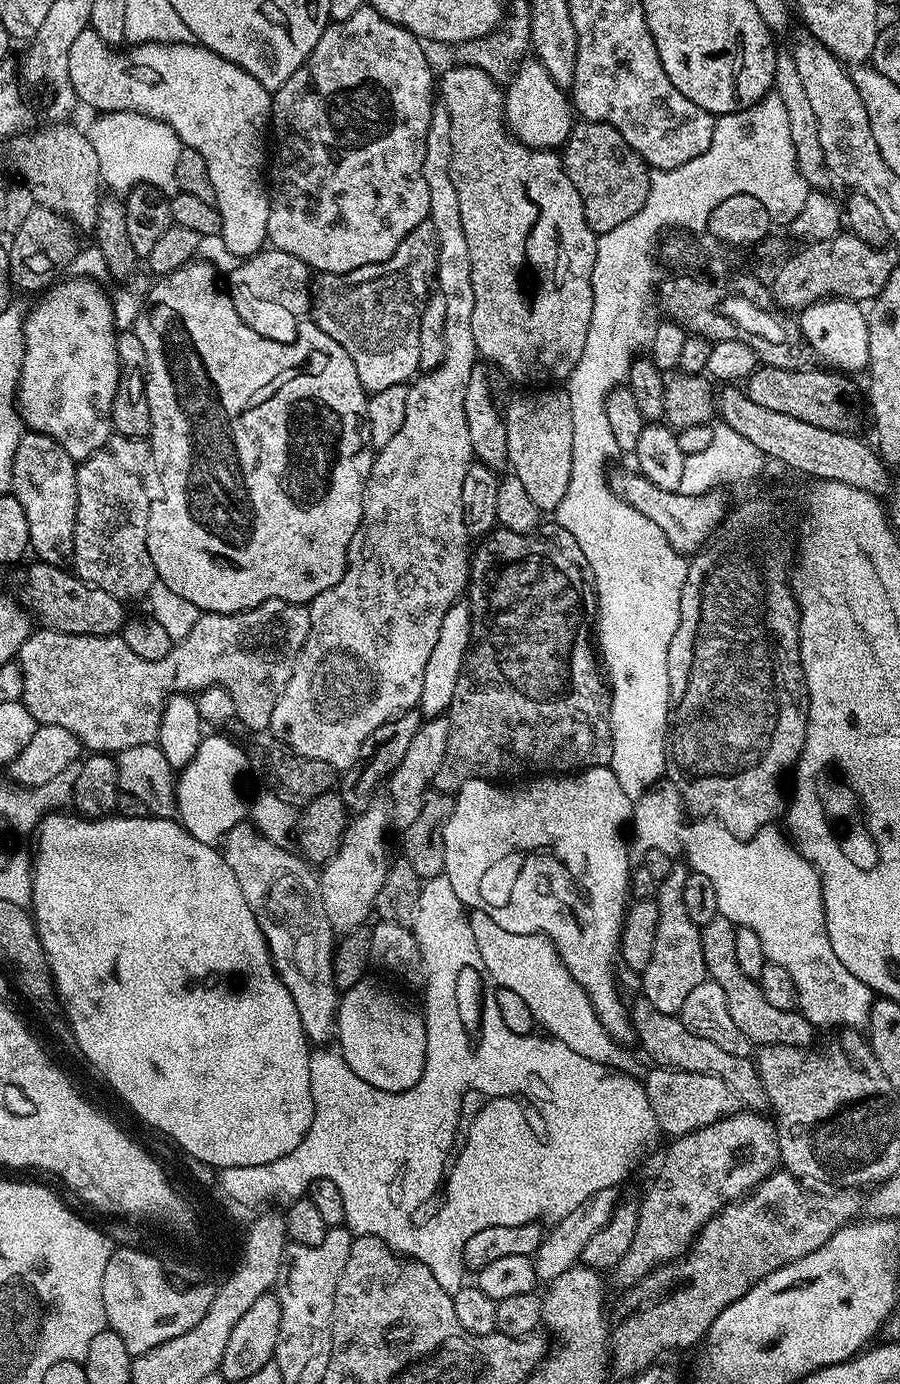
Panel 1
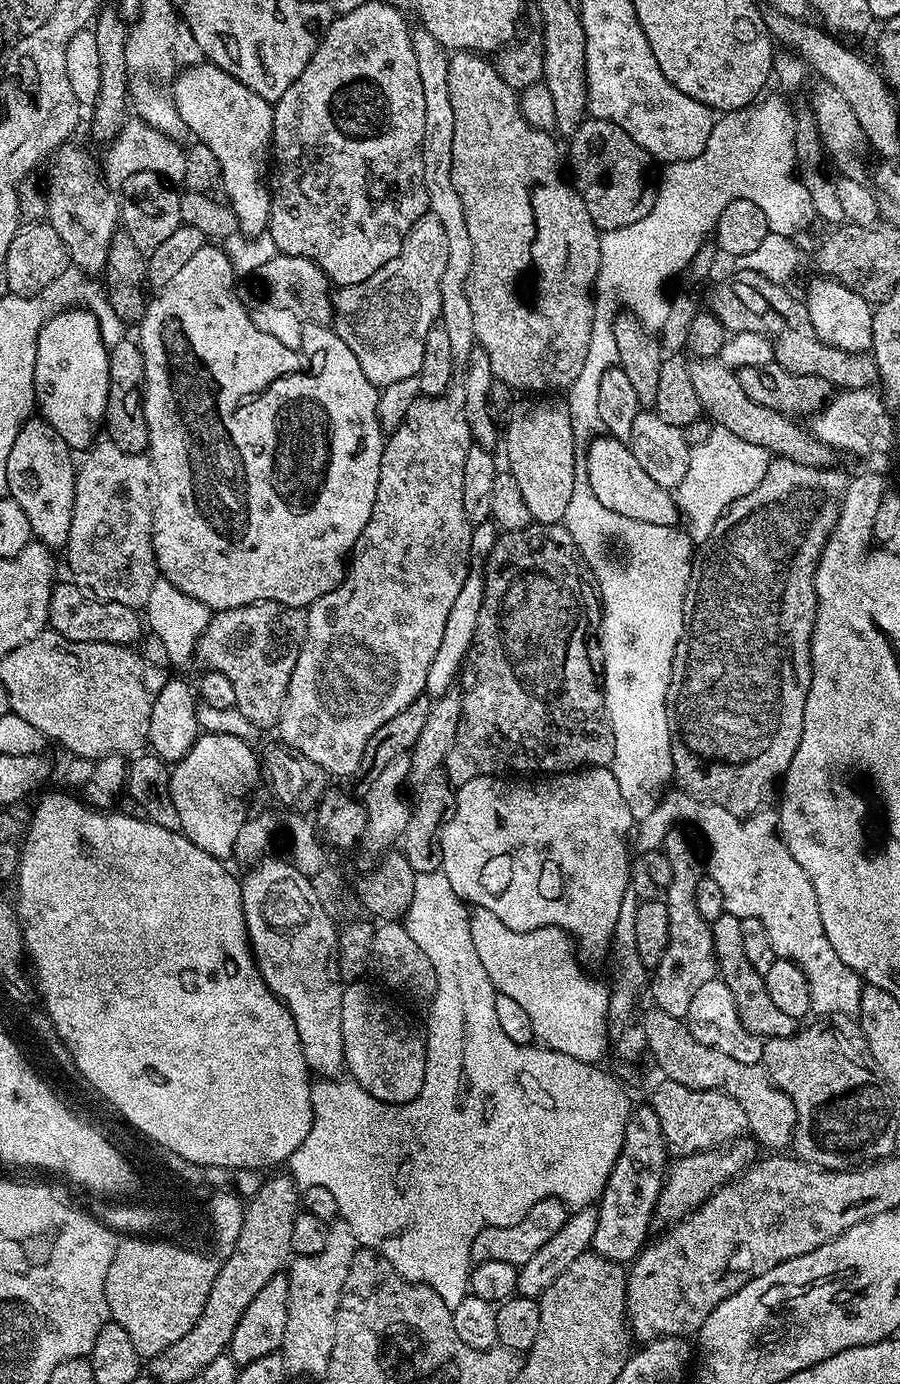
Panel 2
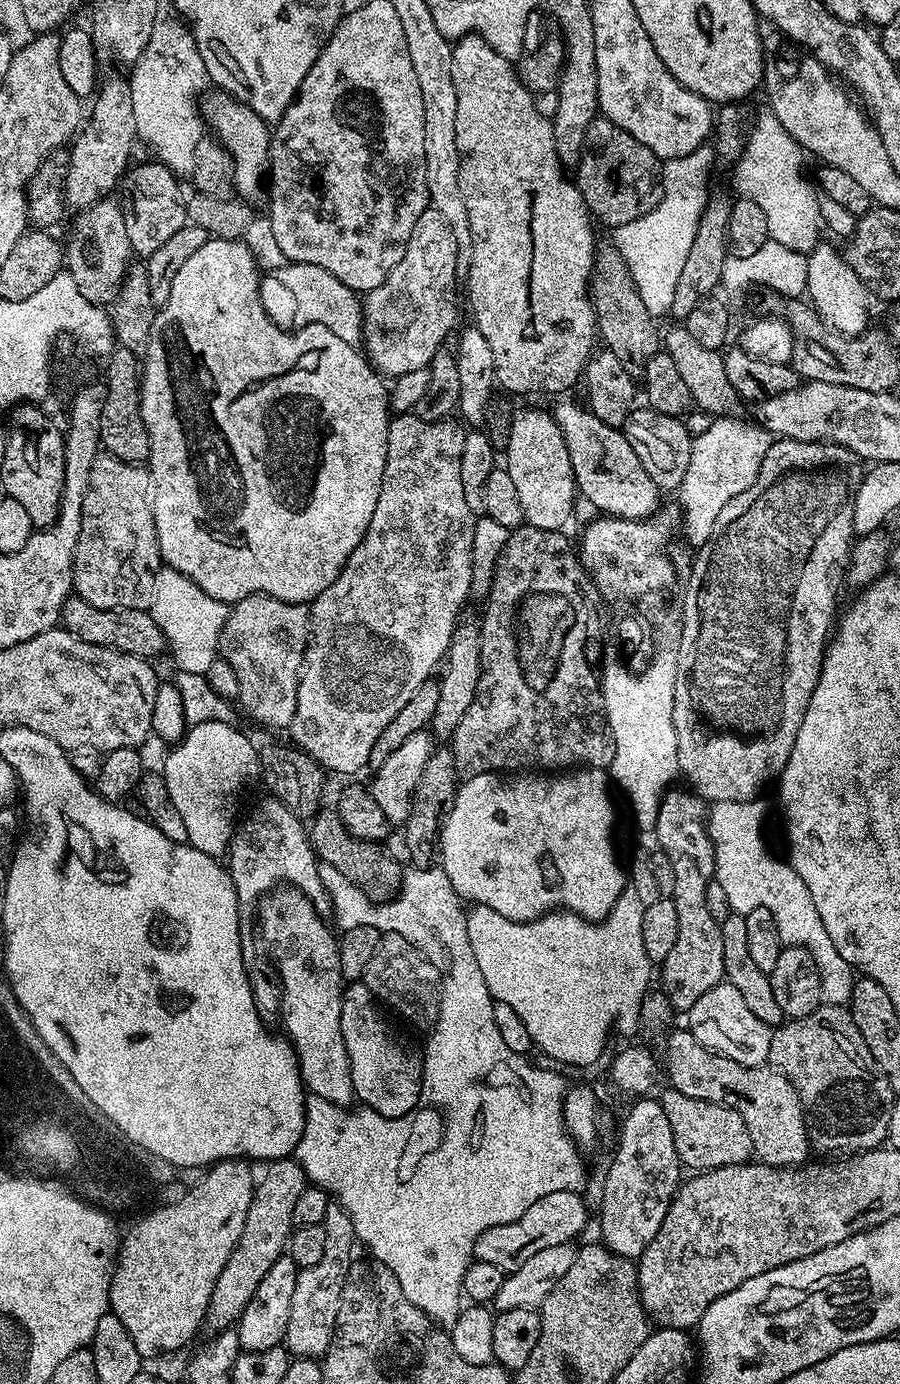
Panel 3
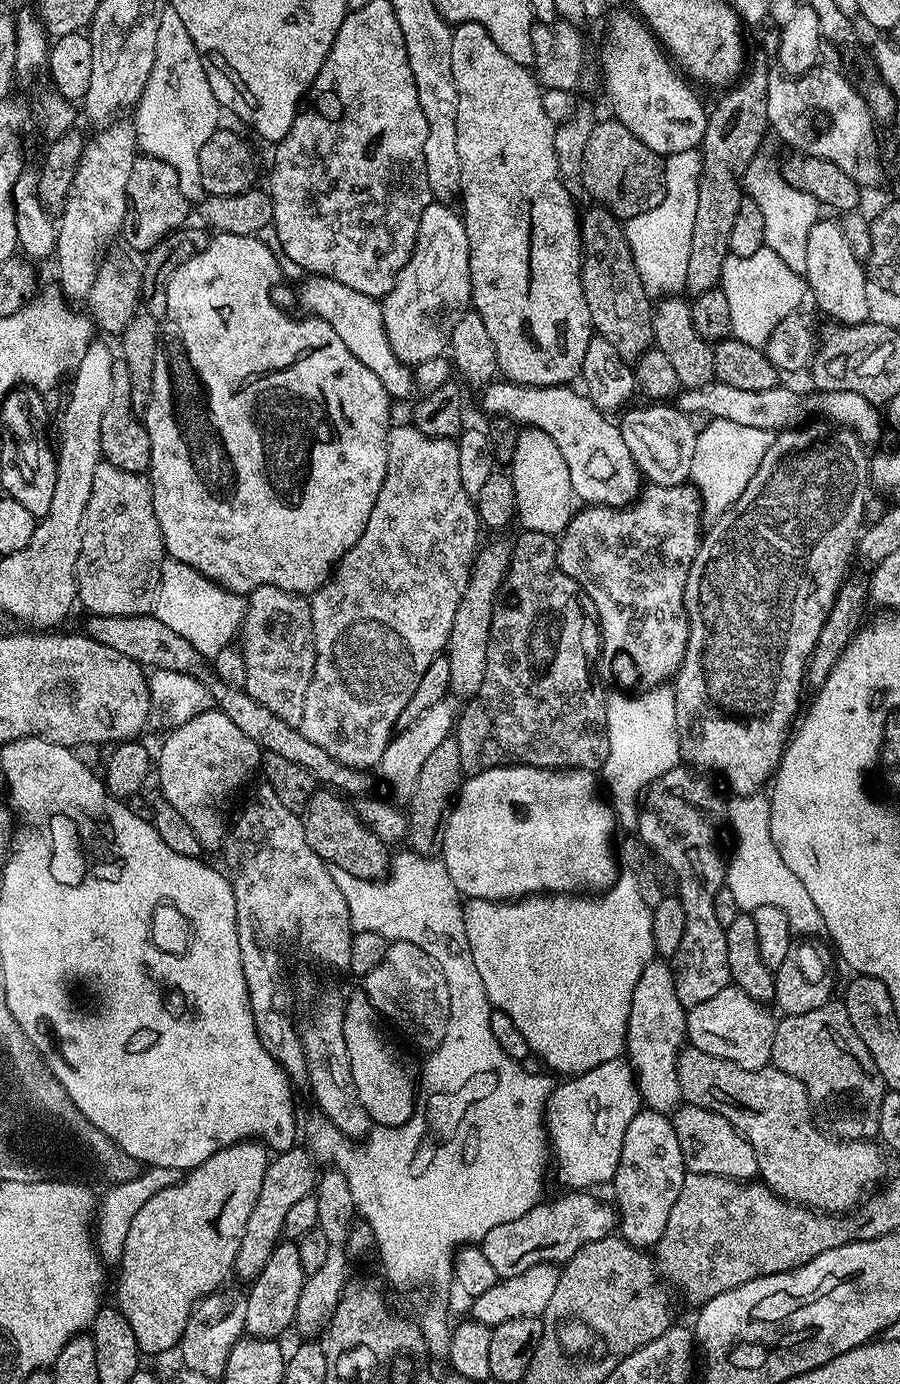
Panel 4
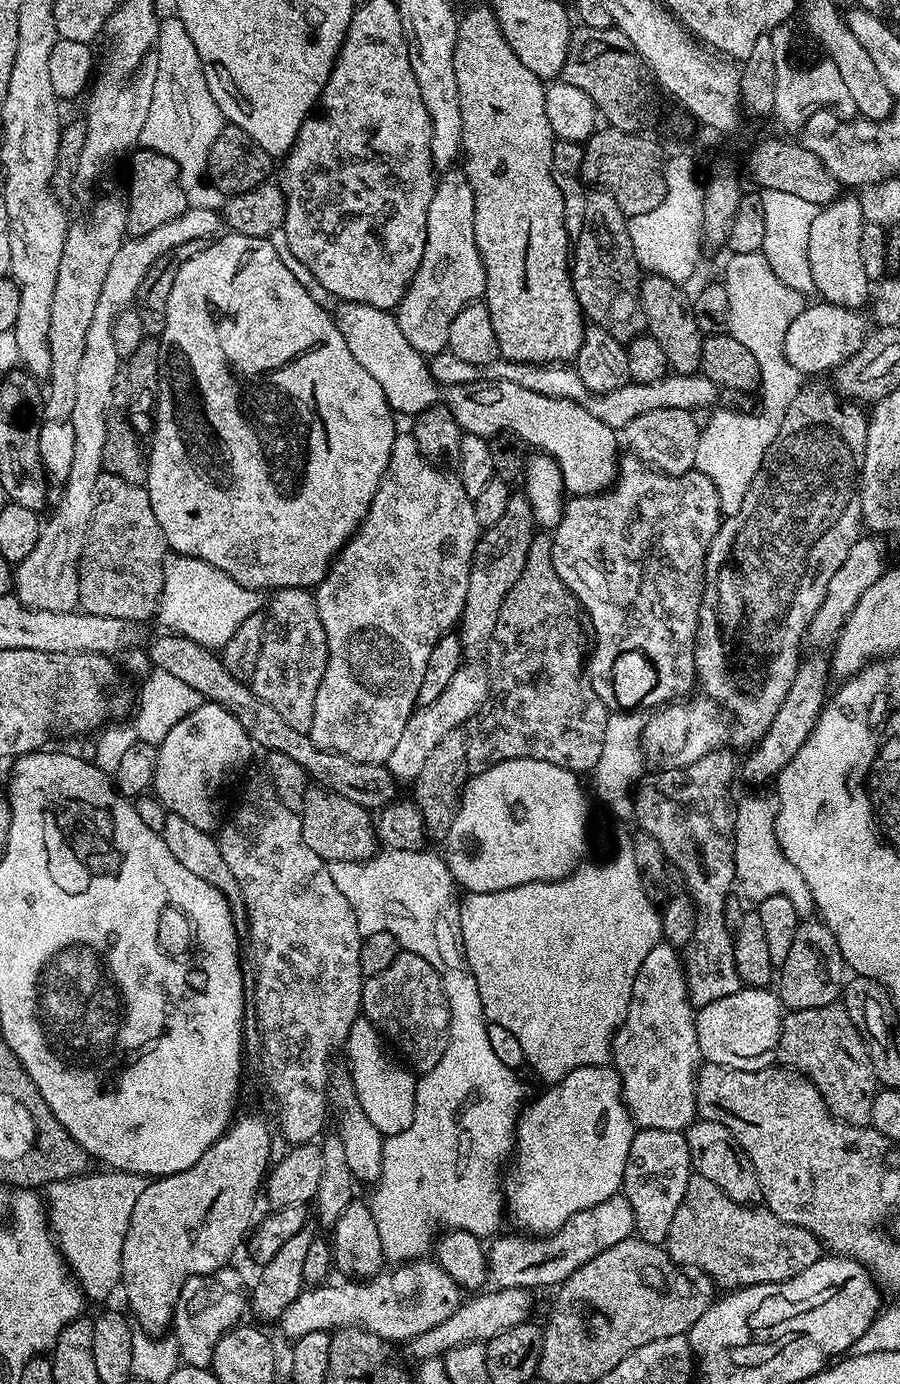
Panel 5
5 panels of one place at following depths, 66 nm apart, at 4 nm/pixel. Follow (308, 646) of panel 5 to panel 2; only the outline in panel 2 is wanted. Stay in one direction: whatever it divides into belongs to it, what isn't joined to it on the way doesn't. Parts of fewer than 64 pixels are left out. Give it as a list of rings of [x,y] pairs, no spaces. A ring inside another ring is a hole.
[[[273,600],[254,602],[246,606],[231,608],[225,612],[213,611],[206,630],[196,647],[195,659],[201,660],[207,671],[226,674],[226,679],[234,686],[235,708],[254,722],[262,730],[275,725],[284,709],[284,699],[290,686],[290,674],[298,662],[300,647],[308,629],[308,614],[305,609],[291,608]]]

